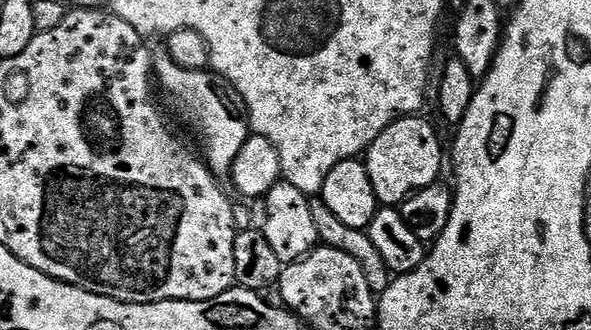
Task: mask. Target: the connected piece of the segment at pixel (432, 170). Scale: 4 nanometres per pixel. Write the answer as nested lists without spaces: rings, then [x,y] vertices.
[[[413,114],[411,116],[401,116],[399,120],[394,120],[386,130],[374,138],[374,142],[366,150],[363,157],[366,170],[370,174],[370,186],[374,186],[374,194],[377,201],[384,206],[399,206],[412,195],[413,192],[422,190],[430,184],[435,184],[441,179],[440,163],[445,163],[446,156],[440,153],[440,136],[432,129],[432,124],[428,120],[423,120],[423,115]]]

